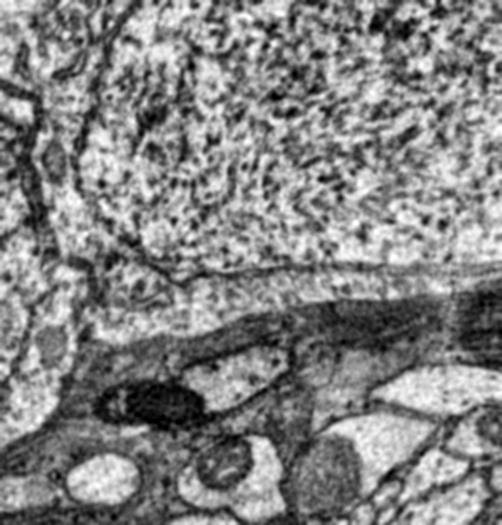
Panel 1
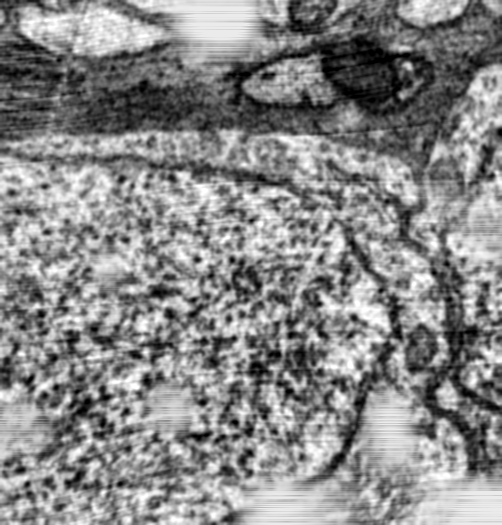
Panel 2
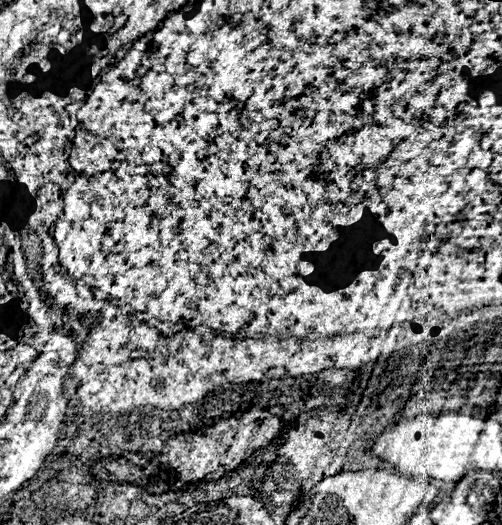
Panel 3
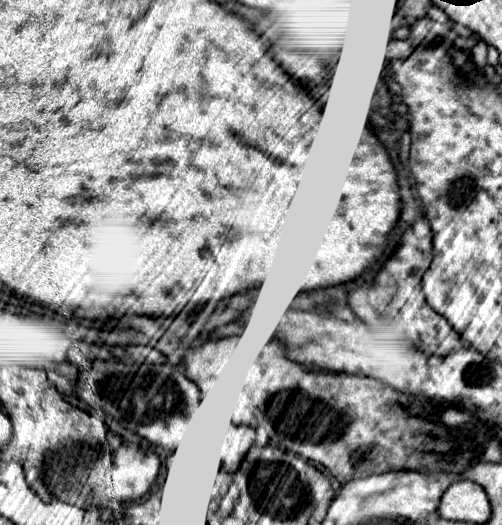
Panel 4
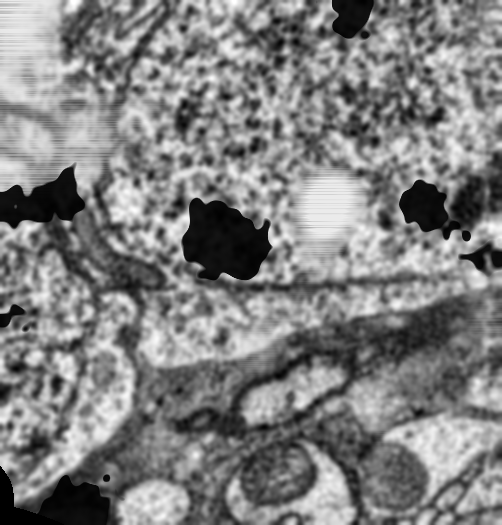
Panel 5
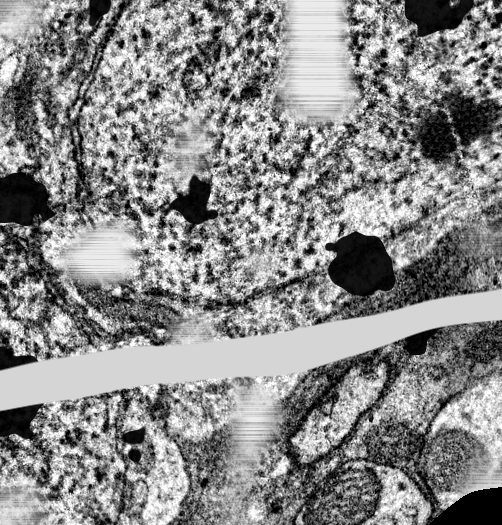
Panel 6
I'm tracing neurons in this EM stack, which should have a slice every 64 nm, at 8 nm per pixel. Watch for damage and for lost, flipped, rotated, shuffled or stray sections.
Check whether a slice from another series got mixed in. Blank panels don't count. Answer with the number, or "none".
4

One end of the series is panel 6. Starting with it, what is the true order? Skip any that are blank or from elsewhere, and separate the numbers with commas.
6, 5, 3, 1, 2

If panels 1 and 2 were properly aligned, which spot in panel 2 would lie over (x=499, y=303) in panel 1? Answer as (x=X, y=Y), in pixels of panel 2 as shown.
(x=5, y=111)

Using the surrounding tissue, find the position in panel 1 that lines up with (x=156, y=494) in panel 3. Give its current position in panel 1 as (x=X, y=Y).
(x=183, y=425)

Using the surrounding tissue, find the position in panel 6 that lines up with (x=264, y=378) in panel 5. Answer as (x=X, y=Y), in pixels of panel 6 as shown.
(x=297, y=416)

